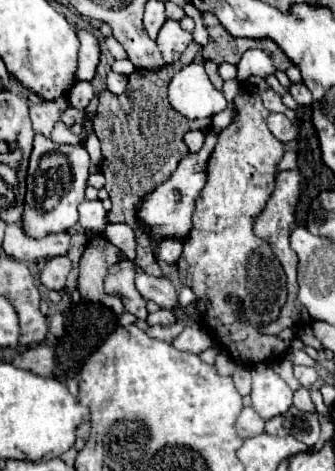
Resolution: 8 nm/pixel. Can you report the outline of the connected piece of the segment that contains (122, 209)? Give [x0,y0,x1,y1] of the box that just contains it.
[93,66,189,276]

